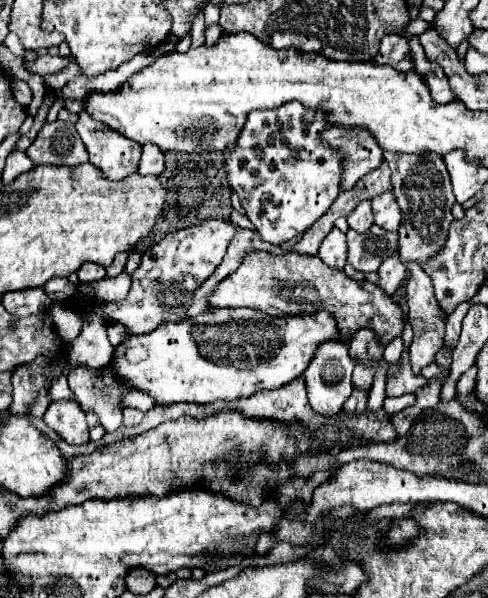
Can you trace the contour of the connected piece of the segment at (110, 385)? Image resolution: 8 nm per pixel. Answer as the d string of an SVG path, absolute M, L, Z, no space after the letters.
M107 364L101 366L105 374L97 374L99 368L89 366L75 366L69 370L67 380L69 388L75 394L75 400L83 400L83 412L95 412L99 424L113 432L123 422L123 408L121 400L131 392L125 382L115 382L109 374Z

